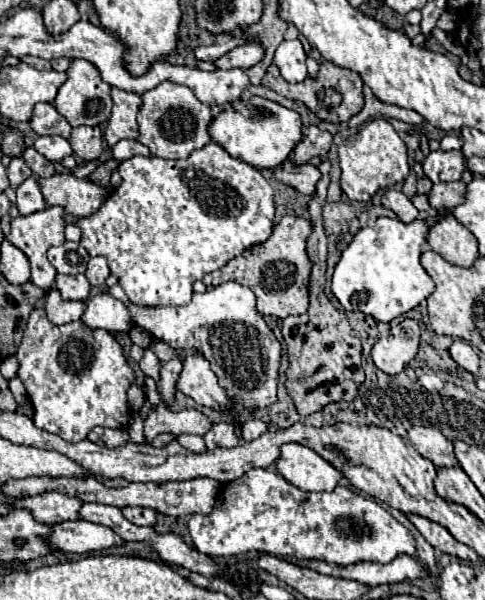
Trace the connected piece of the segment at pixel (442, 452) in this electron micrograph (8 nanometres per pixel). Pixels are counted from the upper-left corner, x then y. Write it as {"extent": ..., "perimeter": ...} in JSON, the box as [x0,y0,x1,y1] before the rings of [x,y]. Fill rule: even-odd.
{"extent":[407,428,459,468],"perimeter":[[[411,428],[407,432],[409,442],[413,448],[429,458],[437,468],[455,468],[459,466],[455,454],[453,454],[453,444],[437,430],[437,428]]]}

